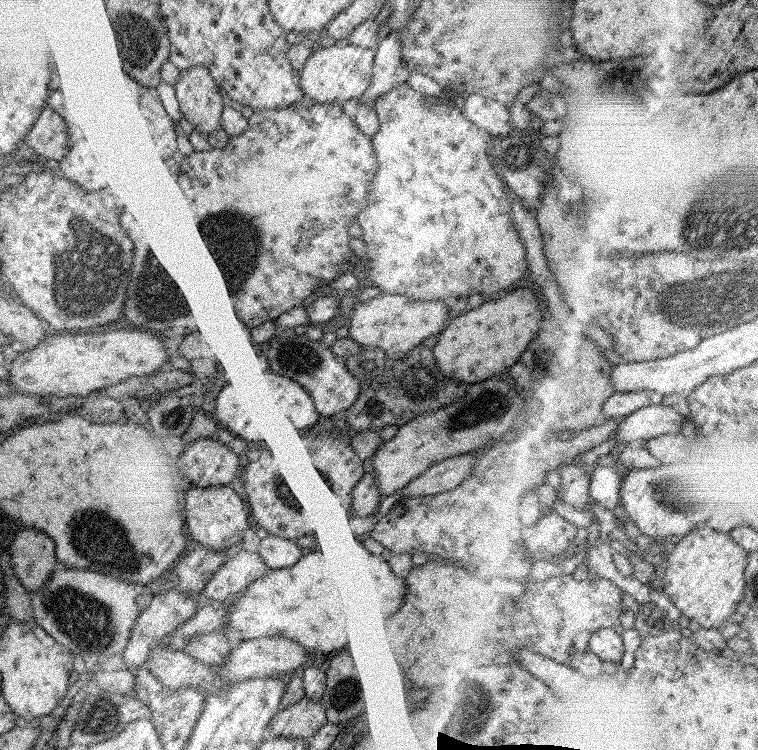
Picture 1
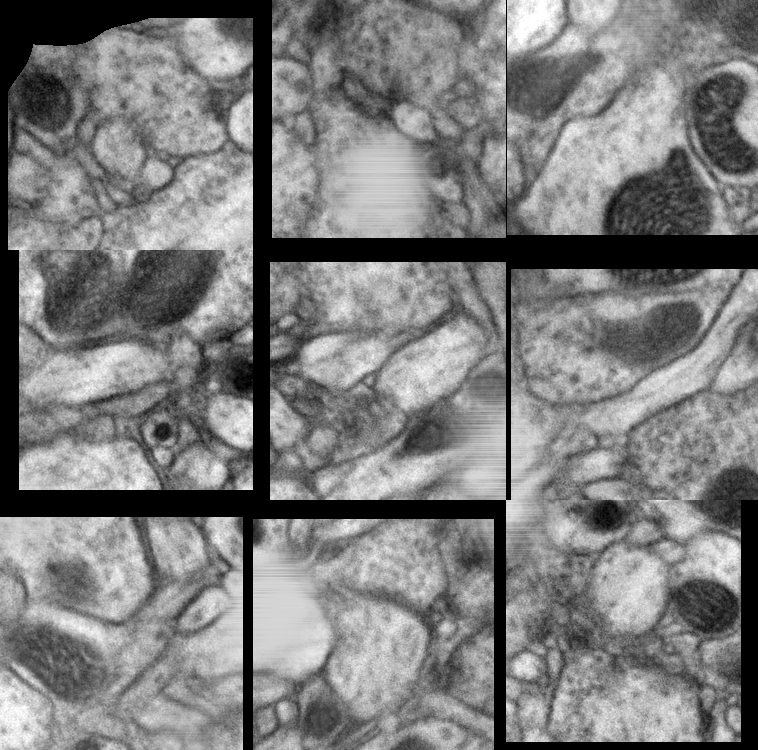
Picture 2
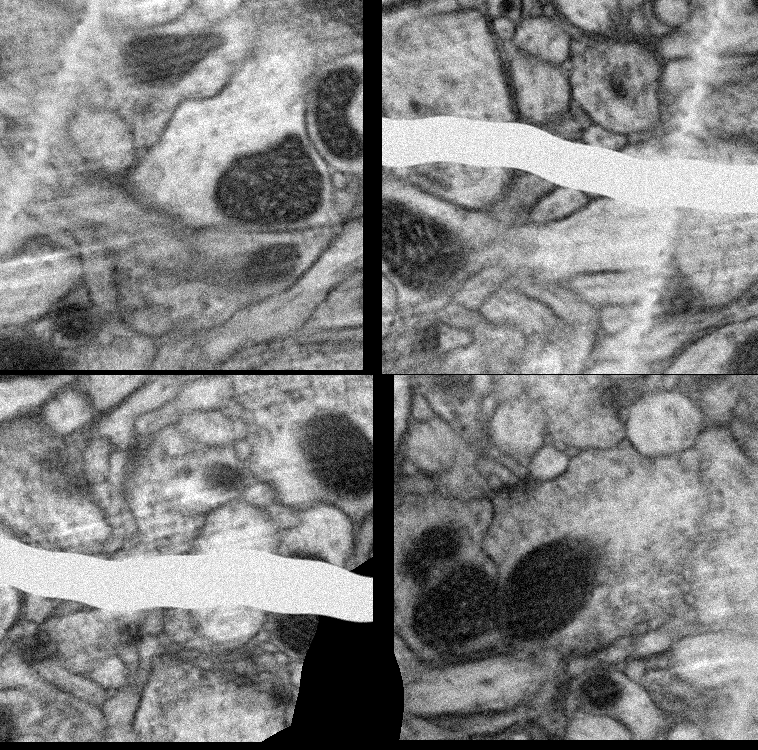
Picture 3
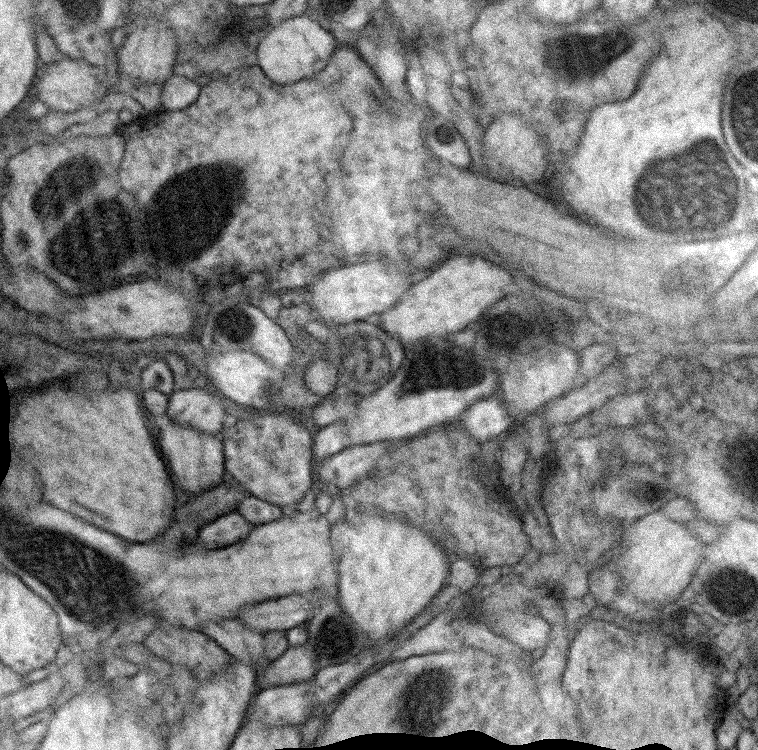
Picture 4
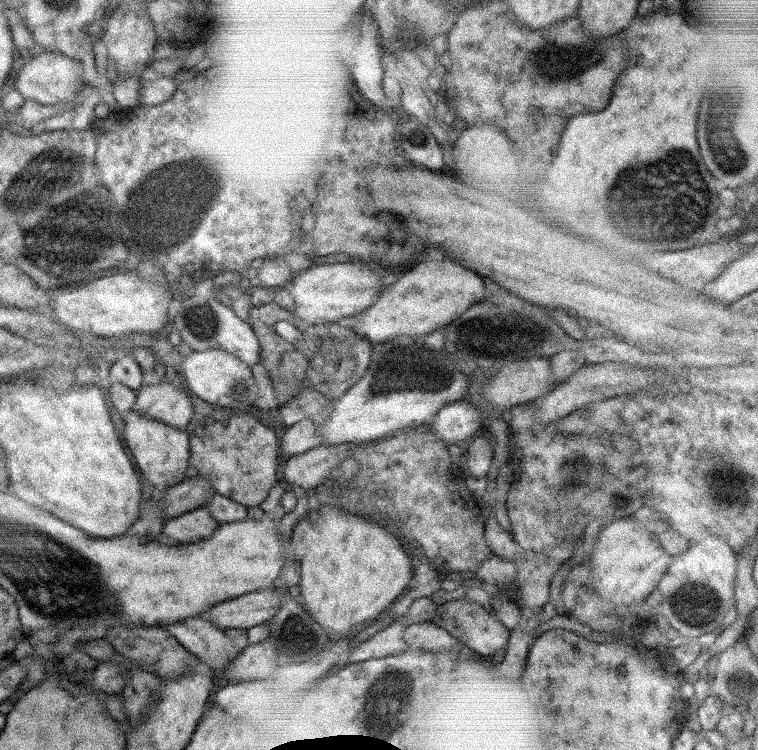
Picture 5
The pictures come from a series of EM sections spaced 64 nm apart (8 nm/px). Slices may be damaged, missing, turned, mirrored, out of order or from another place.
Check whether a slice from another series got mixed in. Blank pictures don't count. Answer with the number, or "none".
none

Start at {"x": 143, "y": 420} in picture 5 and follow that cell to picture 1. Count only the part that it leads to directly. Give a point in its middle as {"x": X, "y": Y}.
{"x": 217, "y": 518}

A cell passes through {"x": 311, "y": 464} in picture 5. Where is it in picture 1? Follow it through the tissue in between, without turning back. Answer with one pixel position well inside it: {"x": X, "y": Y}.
{"x": 445, "y": 476}

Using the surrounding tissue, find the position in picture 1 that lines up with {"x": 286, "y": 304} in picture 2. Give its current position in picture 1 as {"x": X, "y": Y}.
{"x": 343, "y": 265}

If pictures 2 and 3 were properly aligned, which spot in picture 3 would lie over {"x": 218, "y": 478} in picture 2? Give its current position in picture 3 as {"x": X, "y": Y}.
{"x": 557, "y": 55}

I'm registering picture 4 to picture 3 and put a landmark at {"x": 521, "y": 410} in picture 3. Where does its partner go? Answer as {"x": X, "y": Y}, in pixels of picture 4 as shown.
{"x": 149, "y": 42}

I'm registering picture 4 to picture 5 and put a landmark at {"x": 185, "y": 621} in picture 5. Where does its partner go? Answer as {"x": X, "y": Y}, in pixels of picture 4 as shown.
{"x": 224, "y": 624}

